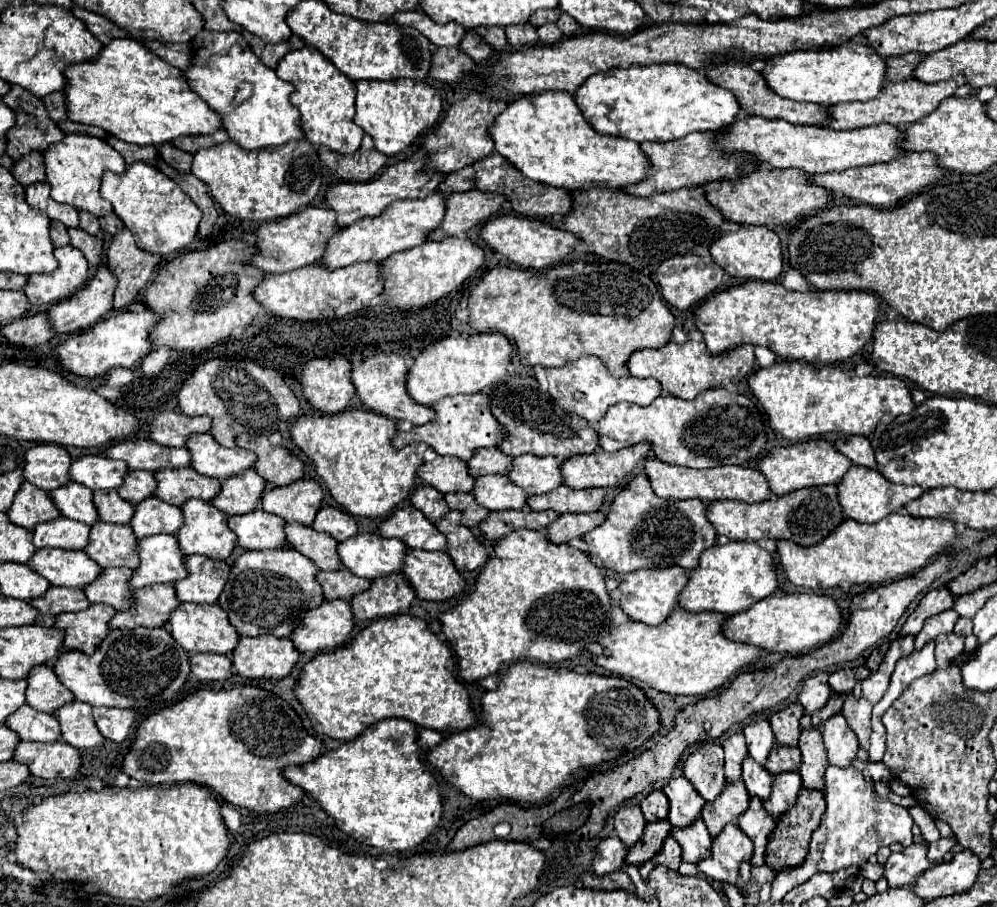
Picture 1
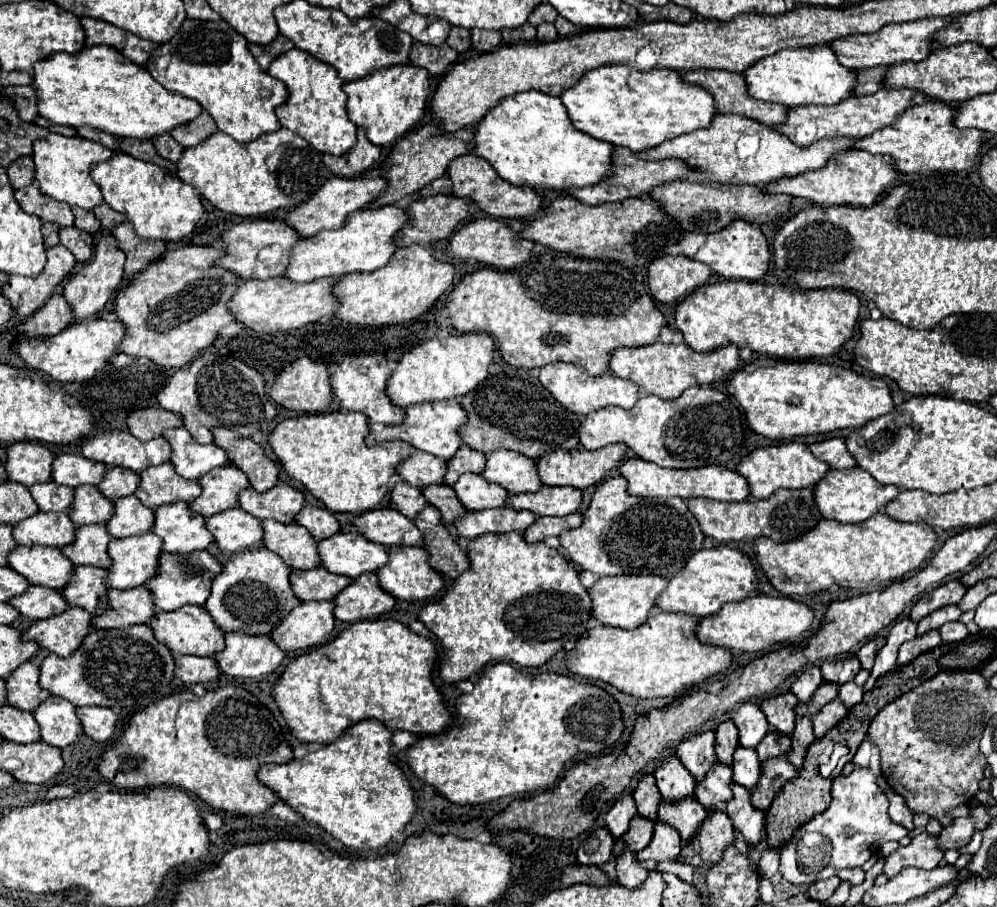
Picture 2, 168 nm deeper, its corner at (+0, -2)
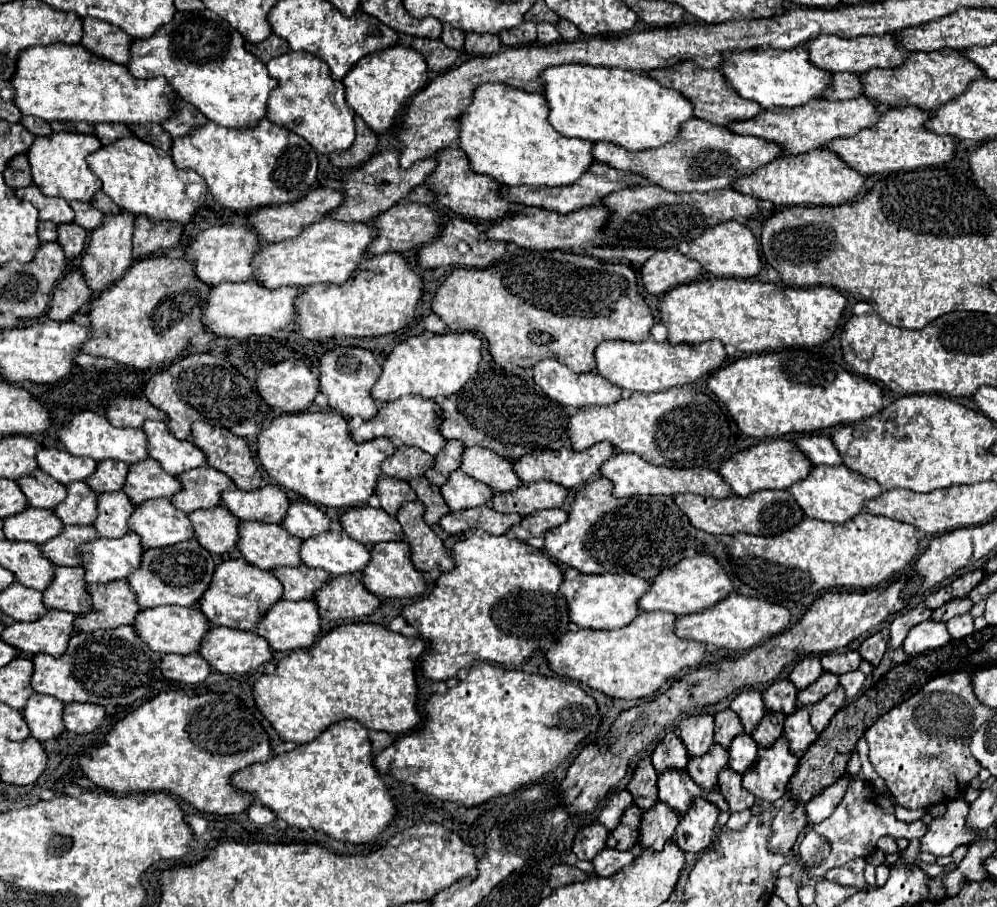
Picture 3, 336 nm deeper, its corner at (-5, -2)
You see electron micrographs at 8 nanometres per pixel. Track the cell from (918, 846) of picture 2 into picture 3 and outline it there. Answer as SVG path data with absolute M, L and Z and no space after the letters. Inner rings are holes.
M964 798L952 800L942 818L934 818L928 826L926 836L920 838L920 850L940 856L950 856L954 848L962 844L970 844L974 840L974 832L966 828L968 802Z

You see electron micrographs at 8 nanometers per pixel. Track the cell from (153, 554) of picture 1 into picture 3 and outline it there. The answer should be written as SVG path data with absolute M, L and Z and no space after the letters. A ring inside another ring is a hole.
M136 532L124 538L96 538L80 548L90 584L126 580L142 566L142 542Z

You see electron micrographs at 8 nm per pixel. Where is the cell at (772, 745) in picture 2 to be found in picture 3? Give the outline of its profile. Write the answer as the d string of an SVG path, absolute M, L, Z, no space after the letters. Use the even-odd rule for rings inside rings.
M768 712L762 718L762 724L752 732L752 738L756 740L756 744L762 746L762 748L772 746L782 736L782 732L784 732L784 720L786 720L784 714Z

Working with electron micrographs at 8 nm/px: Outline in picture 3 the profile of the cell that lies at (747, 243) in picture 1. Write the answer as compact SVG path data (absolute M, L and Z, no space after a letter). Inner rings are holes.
M736 220L718 224L718 228L706 230L698 240L694 240L692 258L698 260L706 272L712 272L718 278L754 278L762 270L758 238Z

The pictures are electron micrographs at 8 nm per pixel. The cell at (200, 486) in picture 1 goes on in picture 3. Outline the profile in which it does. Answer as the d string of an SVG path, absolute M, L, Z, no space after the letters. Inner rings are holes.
M146 458L144 462L132 464L128 480L124 484L124 492L136 506L144 500L172 498L180 490L182 482L176 476L170 476L154 458Z

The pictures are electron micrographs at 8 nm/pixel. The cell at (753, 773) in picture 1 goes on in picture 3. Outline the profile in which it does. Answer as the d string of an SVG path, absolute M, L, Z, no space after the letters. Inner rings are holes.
M738 734L732 744L730 744L730 760L728 760L728 766L732 770L736 770L738 774L746 774L750 770L750 766L756 762L758 758L758 746L754 744L752 736L748 734Z

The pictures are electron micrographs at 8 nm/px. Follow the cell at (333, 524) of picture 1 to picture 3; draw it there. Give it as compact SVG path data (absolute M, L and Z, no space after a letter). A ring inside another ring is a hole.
M294 502L294 504L290 504L288 514L282 520L282 526L290 534L306 540L306 538L318 536L322 532L328 532L330 518L312 502Z

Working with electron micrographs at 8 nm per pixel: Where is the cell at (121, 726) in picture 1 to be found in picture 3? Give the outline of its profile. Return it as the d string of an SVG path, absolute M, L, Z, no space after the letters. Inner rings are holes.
M66 704L64 724L70 732L90 734L102 726L106 718L106 708L98 704Z

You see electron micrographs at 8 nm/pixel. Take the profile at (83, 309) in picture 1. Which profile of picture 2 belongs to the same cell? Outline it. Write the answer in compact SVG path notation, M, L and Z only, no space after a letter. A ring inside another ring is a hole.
M103 234L95 244L93 258L85 266L81 266L81 270L77 270L63 288L63 296L69 302L75 320L95 316L97 312L101 312L105 308L107 300L115 294L115 290L121 284L123 264L125 264L125 252L119 248L117 240L111 234Z

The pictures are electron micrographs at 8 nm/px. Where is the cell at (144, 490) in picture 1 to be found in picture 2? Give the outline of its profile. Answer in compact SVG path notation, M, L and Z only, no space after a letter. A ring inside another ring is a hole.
M111 466L105 472L105 478L97 484L97 488L105 498L115 500L121 496L135 494L137 484L139 484L139 474L135 474L129 468L123 468L123 466Z

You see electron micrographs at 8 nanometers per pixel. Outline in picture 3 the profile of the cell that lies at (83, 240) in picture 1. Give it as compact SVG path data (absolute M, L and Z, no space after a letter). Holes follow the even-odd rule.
M60 224L58 226L58 244L62 246L68 260L74 260L82 254L88 232L78 224Z

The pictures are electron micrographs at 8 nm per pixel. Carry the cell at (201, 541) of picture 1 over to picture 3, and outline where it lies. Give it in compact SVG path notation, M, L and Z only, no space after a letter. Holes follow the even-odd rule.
M168 498L146 500L136 506L130 518L130 530L142 538L144 548L164 548L194 538L188 514L174 508Z

